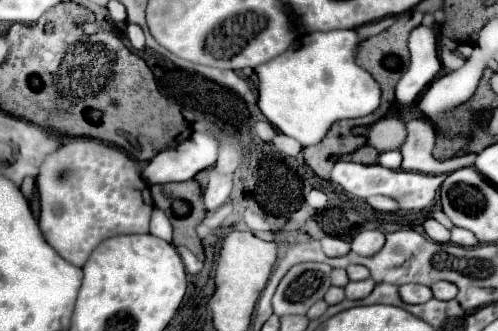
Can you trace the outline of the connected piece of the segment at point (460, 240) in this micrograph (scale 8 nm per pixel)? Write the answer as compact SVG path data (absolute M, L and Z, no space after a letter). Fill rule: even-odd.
M452 228L452 242L454 244L460 244L460 246L476 246L476 244L480 244L478 240L476 240L476 236L472 234L472 232L468 232L468 230L464 230L464 228Z

